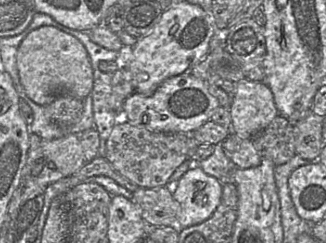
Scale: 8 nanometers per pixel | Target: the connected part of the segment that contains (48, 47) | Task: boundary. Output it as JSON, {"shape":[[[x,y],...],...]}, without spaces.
{"shape":[[[40,26],[27,34],[19,45],[16,61],[25,93],[36,104],[46,106],[61,93],[81,100],[91,94],[93,69],[86,48],[77,38],[54,26]]]}

